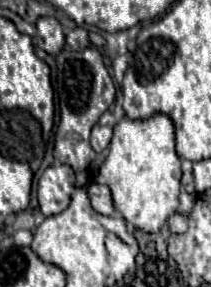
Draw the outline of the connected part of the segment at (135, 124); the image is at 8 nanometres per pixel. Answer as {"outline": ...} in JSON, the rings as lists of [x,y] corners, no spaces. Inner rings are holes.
{"outline":[[[155,114],[147,120],[123,118],[113,130],[109,154],[95,182],[109,186],[113,206],[121,212],[125,222],[131,222],[141,232],[159,232],[179,206],[181,160],[175,152],[173,122],[165,114]]]}

